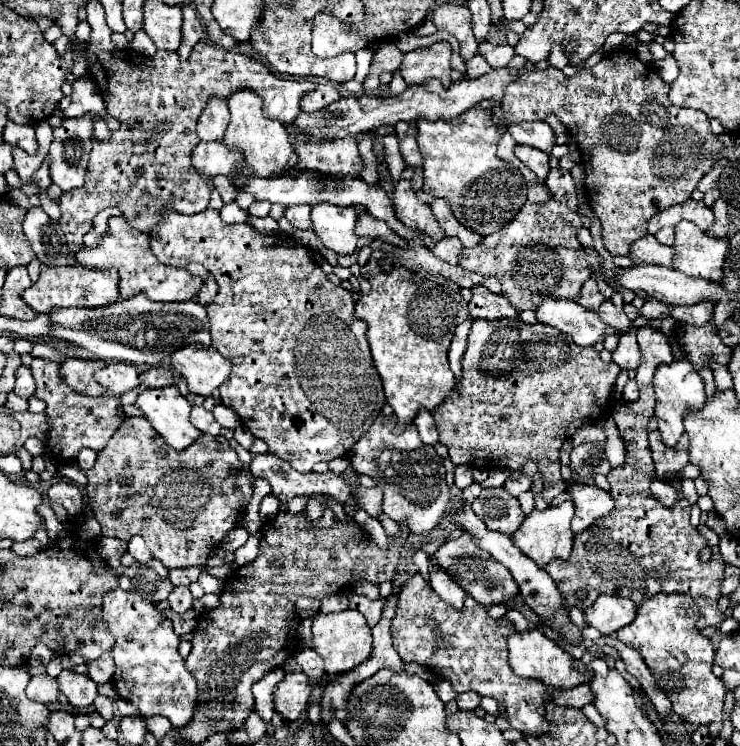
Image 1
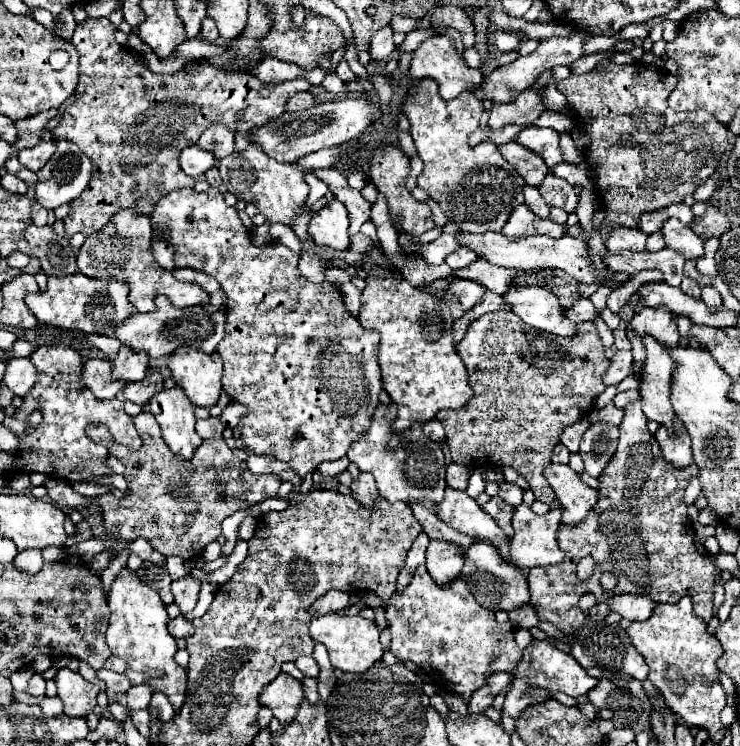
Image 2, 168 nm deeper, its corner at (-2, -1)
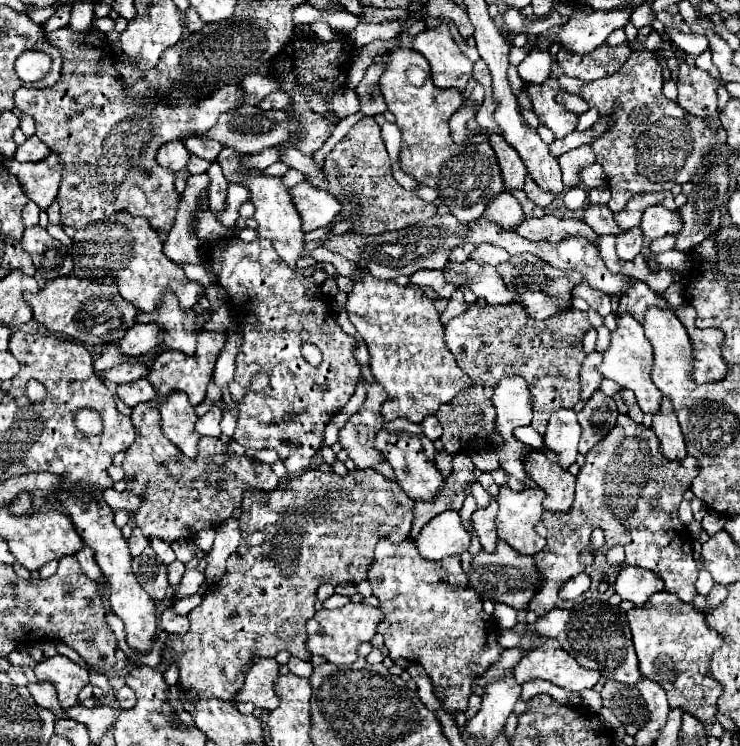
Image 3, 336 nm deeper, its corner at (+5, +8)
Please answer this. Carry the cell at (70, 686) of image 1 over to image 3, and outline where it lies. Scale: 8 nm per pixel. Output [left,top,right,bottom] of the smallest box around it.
[34,655,88,709]

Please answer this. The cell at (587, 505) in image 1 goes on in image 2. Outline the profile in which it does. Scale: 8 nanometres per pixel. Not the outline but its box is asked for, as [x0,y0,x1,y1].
[543,464,599,526]

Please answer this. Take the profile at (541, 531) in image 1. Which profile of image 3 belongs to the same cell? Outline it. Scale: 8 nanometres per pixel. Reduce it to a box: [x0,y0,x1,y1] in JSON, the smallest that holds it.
[496,485,546,555]

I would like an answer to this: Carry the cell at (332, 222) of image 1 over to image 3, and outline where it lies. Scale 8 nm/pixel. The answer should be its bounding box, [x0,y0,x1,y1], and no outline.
[290,181,340,233]

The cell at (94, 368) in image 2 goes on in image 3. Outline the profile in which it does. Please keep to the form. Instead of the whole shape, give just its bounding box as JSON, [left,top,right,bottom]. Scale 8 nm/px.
[100,363,148,383]

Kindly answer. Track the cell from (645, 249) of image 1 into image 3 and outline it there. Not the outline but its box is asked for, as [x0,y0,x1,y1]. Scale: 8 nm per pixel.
[582,205,622,235]

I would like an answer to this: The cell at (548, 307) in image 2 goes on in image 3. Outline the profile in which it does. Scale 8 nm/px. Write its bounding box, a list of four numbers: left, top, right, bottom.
[444,261,520,305]

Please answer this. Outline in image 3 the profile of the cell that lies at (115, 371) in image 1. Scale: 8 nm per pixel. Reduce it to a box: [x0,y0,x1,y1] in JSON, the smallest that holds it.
[120,323,162,359]

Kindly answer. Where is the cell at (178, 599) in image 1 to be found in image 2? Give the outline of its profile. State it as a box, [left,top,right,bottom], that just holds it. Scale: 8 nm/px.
[171,576,201,614]

